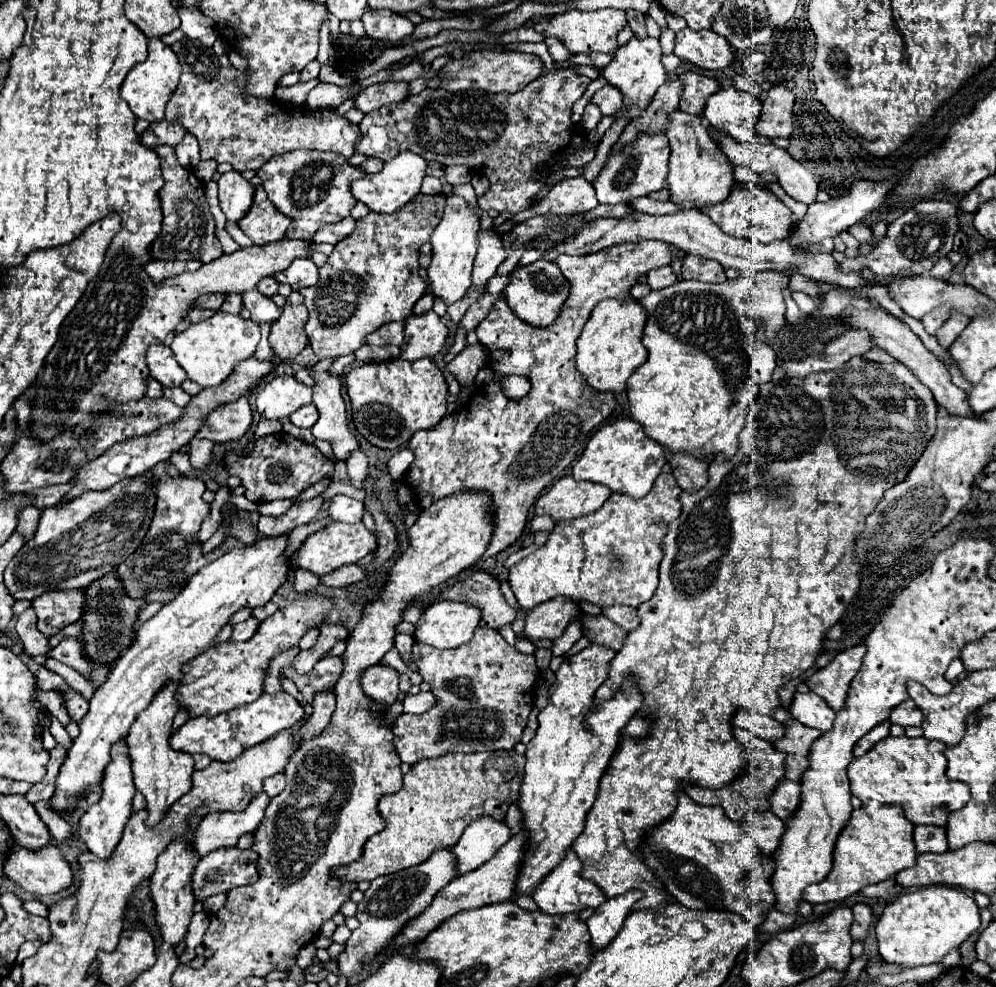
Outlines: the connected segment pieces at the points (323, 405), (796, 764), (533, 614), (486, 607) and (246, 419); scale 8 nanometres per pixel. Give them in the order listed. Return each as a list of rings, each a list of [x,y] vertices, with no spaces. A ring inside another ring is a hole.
[[[308,367],[308,371],[310,371],[312,379],[316,381],[316,385],[314,385],[314,405],[320,413],[316,425],[312,427],[312,433],[314,433],[316,439],[324,439],[332,445],[336,459],[346,459],[354,449],[358,449],[358,441],[348,427],[346,405],[344,405],[344,399],[342,399],[342,381],[340,381],[338,375],[332,375],[330,371],[320,371],[318,373],[318,371],[312,371],[310,367]]]
[[[790,715],[790,721],[784,727],[786,727],[784,737],[776,739],[772,745],[778,751],[786,753],[786,779],[800,781],[802,771],[808,767],[810,745],[816,737],[822,735],[822,731],[798,723],[792,715]]]
[[[564,597],[540,603],[534,609],[530,609],[524,625],[524,635],[530,641],[558,639],[564,633],[566,625],[578,615],[578,611],[578,605]]]
[[[476,571],[468,579],[450,585],[438,593],[442,601],[462,601],[478,607],[482,611],[480,625],[498,629],[504,623],[512,623],[516,611],[504,601],[500,583],[490,571]]]
[[[242,395],[234,403],[226,403],[222,407],[216,407],[204,427],[196,433],[200,439],[210,439],[214,443],[226,443],[232,439],[242,437],[252,423],[252,409],[248,405],[248,397]]]

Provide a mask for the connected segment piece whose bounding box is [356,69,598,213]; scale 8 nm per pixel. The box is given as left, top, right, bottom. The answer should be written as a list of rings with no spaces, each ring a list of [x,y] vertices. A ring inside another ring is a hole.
[[[560,69],[556,73],[540,75],[520,93],[474,91],[472,97],[466,97],[464,91],[448,95],[444,89],[424,89],[398,105],[384,105],[368,113],[360,123],[364,137],[360,147],[356,147],[356,153],[388,161],[400,151],[410,149],[426,161],[440,161],[444,167],[466,165],[478,169],[490,179],[490,193],[478,199],[480,209],[522,213],[538,203],[534,197],[548,185],[548,179],[566,169],[564,161],[584,147],[596,147],[598,141],[590,141],[588,133],[582,133],[570,119],[572,105],[582,97],[588,83],[588,77],[582,77],[572,69]],[[426,109],[434,109],[432,113],[438,113],[440,133],[428,131]],[[378,129],[382,129],[382,133],[378,133]],[[516,201],[522,207],[488,207],[512,205]]]

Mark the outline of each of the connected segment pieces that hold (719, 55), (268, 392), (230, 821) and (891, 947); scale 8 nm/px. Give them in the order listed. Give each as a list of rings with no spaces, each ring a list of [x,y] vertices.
[[[686,27],[678,31],[674,53],[704,69],[726,69],[734,61],[734,51],[728,39],[712,29],[692,31]]]
[[[292,375],[274,377],[256,395],[256,409],[266,419],[290,417],[308,403],[312,403],[312,387],[296,381]]]
[[[262,791],[256,795],[244,811],[212,811],[208,813],[194,837],[194,847],[200,857],[208,855],[218,847],[232,847],[242,835],[250,835],[258,829],[264,819],[270,797]]]
[[[930,885],[904,893],[886,905],[876,923],[878,951],[886,963],[898,963],[902,967],[940,963],[950,949],[964,943],[978,927],[980,909],[966,891],[948,885]]]

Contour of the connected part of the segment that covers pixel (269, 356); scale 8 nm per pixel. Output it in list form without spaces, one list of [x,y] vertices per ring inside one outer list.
[[[270,325],[268,327],[260,327],[262,329],[262,339],[260,339],[260,343],[258,343],[258,349],[256,349],[256,359],[258,361],[266,361],[266,363],[276,363],[276,353],[274,353],[274,349],[270,347],[270,343],[268,343],[268,331],[270,331]]]

